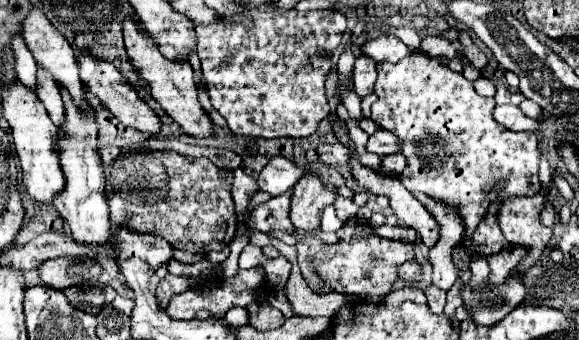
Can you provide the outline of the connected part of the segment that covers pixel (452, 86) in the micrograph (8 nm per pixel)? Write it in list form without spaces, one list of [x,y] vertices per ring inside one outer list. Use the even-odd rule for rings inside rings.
[[[416,53],[400,63],[376,63],[378,79],[374,83],[374,93],[378,101],[372,105],[370,119],[376,121],[382,129],[396,133],[404,141],[404,149],[400,151],[406,155],[408,167],[400,173],[400,181],[408,191],[422,191],[434,199],[442,199],[450,205],[456,205],[464,219],[464,245],[468,247],[470,255],[494,255],[508,247],[510,243],[500,233],[496,213],[500,203],[512,195],[532,195],[540,191],[538,179],[538,139],[534,133],[514,133],[492,119],[494,99],[480,97],[470,81],[466,81],[460,73],[454,73],[446,65],[438,63],[436,59]],[[504,177],[506,185],[500,193],[486,193],[484,187],[488,181],[498,181]]]

